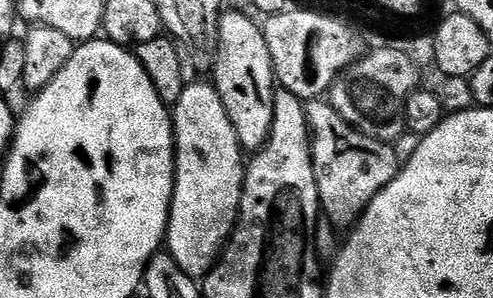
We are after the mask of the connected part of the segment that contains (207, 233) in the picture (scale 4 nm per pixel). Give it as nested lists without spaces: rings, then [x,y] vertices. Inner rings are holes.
[[[185,84],[182,99],[171,110],[174,148],[176,150],[176,186],[172,188],[172,210],[168,212],[166,249],[186,275],[203,279],[212,271],[227,246],[236,218],[240,216],[240,200],[244,191],[246,153],[240,148],[240,140],[230,123],[230,115],[218,95],[215,84]]]

